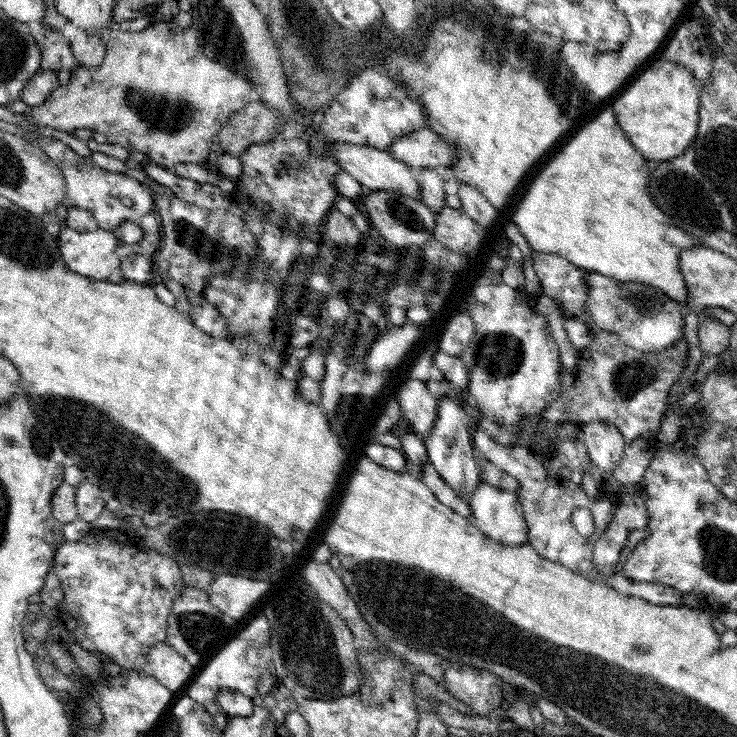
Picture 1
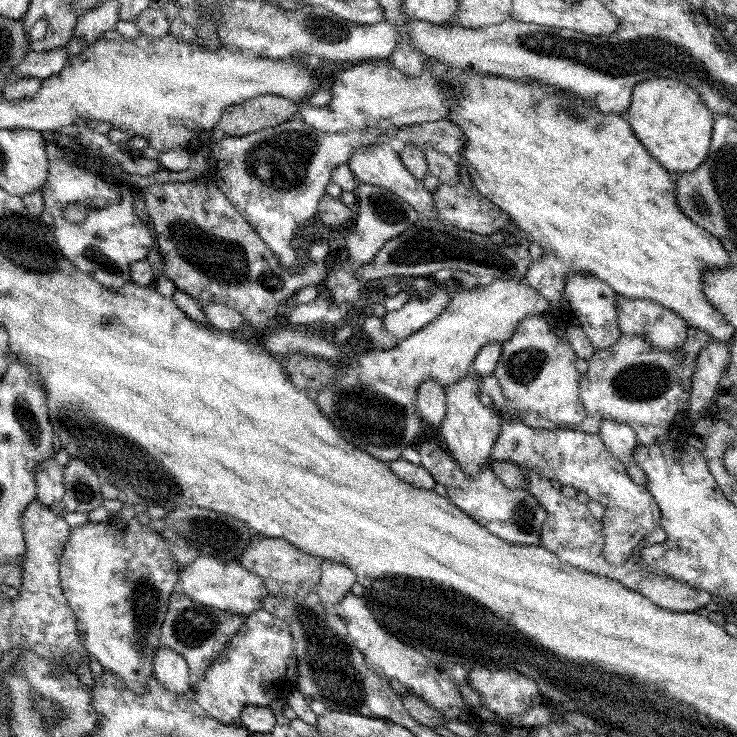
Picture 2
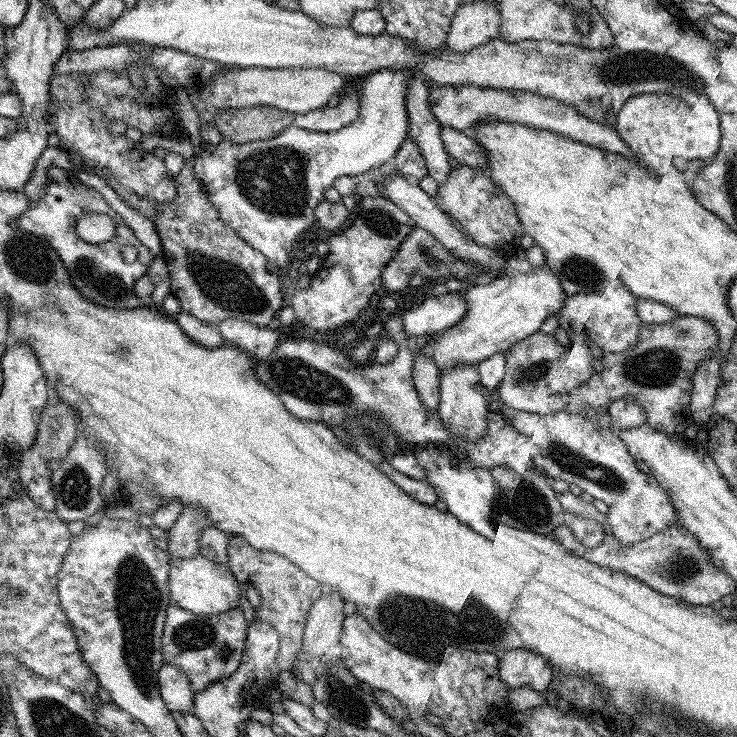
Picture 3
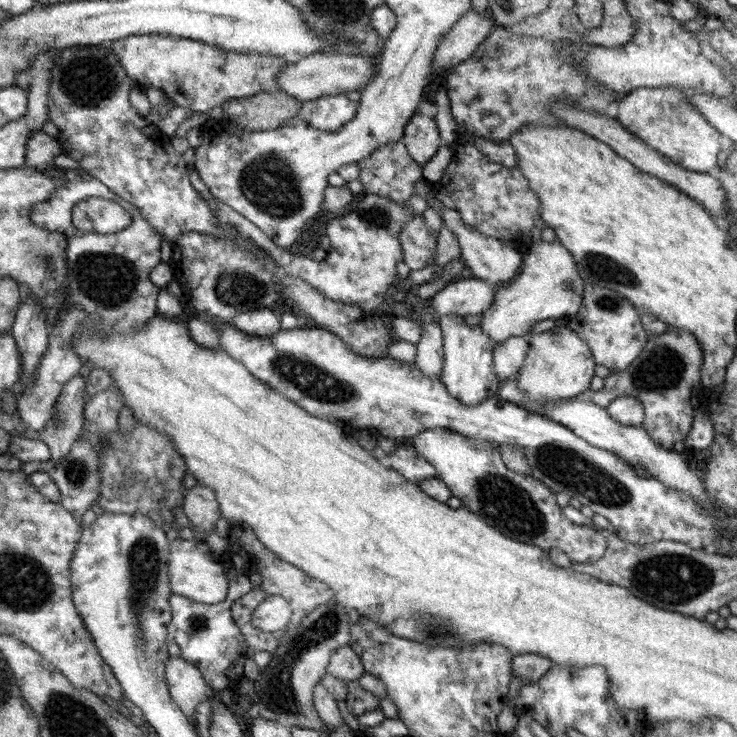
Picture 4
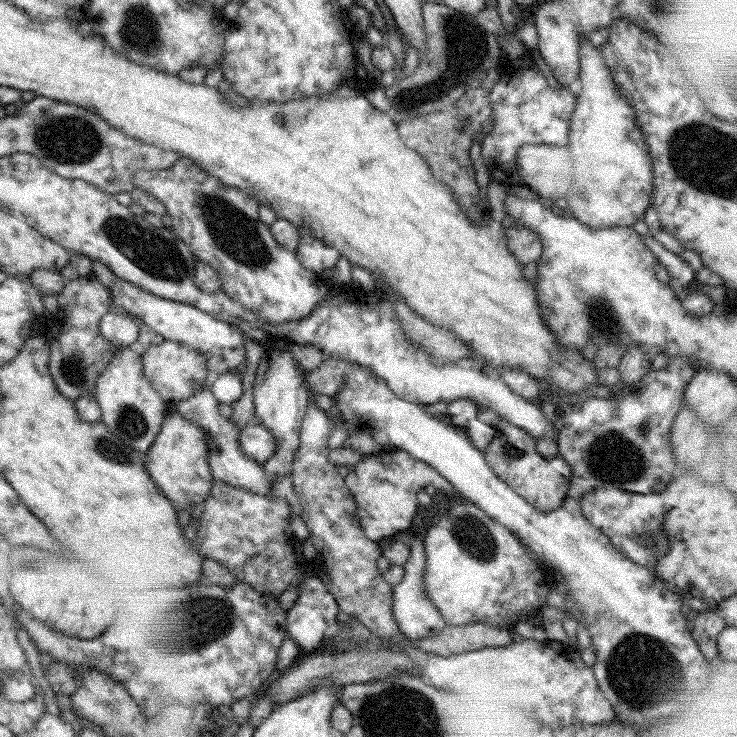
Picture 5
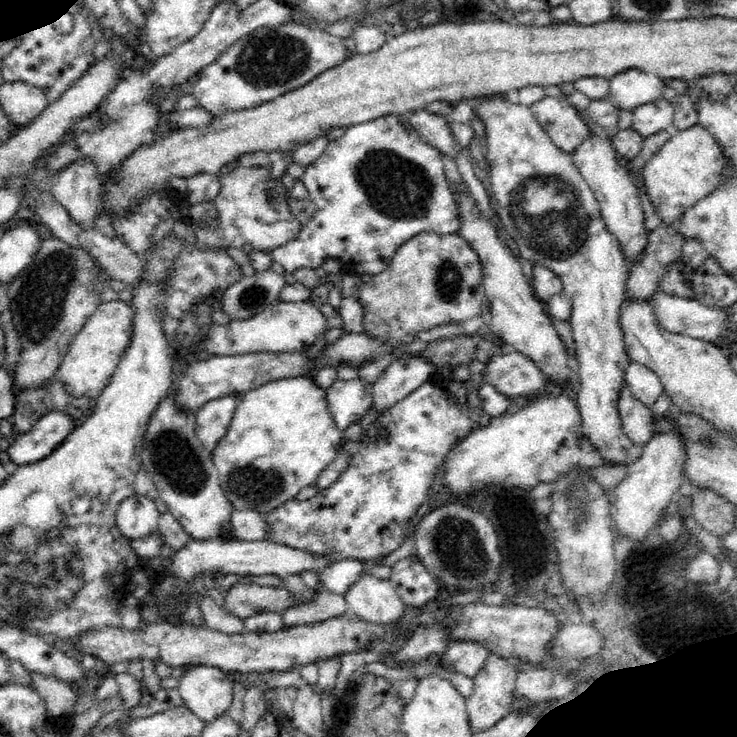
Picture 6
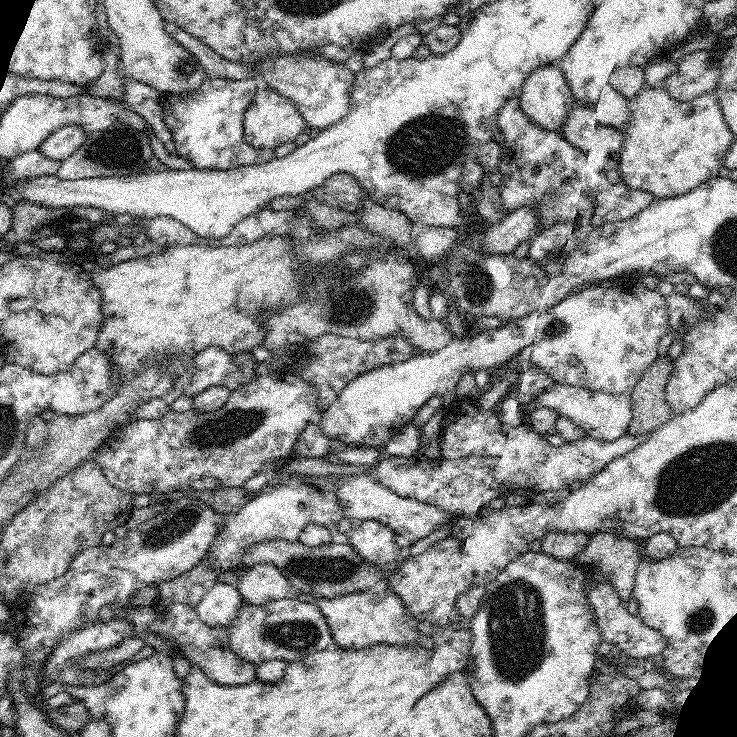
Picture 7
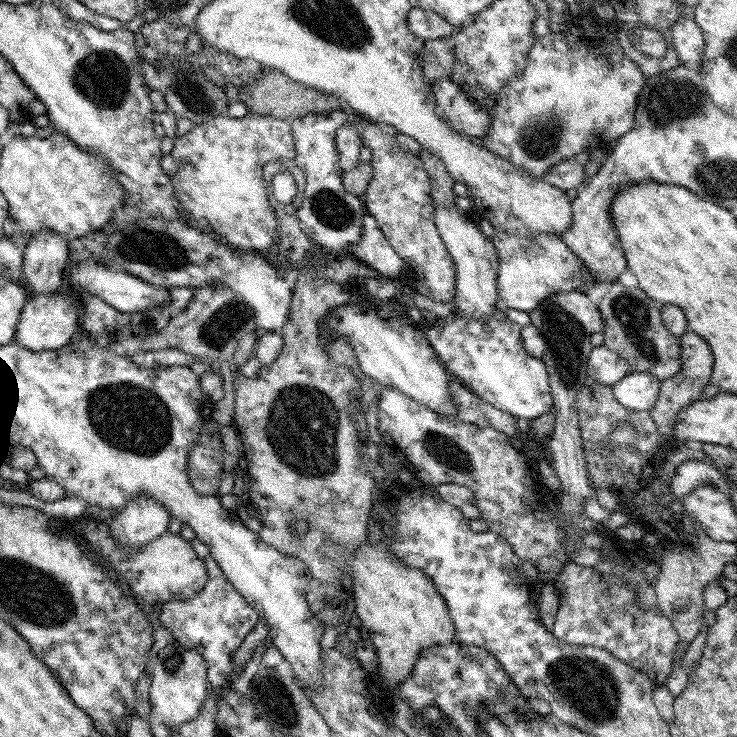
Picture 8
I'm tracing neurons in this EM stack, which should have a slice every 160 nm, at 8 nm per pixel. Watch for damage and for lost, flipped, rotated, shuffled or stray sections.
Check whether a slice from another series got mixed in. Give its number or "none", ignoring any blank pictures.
6

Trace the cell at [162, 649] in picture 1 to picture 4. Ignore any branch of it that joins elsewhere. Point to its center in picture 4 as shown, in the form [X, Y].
[186, 682]

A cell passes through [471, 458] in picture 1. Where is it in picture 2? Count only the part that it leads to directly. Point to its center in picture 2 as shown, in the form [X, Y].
[471, 431]

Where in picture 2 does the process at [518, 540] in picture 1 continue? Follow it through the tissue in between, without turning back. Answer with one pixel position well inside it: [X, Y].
[515, 515]

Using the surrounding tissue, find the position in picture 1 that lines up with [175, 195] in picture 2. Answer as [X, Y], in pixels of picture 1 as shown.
[185, 202]

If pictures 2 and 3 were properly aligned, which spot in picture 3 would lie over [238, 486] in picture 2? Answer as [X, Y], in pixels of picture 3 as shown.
[234, 496]

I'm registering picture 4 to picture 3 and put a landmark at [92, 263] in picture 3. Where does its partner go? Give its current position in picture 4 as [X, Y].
[96, 253]

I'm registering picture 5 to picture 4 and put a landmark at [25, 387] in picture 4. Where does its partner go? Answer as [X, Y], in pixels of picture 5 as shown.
[701, 358]

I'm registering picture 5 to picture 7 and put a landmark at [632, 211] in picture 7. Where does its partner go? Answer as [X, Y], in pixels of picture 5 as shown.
[618, 549]

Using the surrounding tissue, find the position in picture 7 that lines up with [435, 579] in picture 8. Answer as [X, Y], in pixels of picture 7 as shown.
[146, 347]

